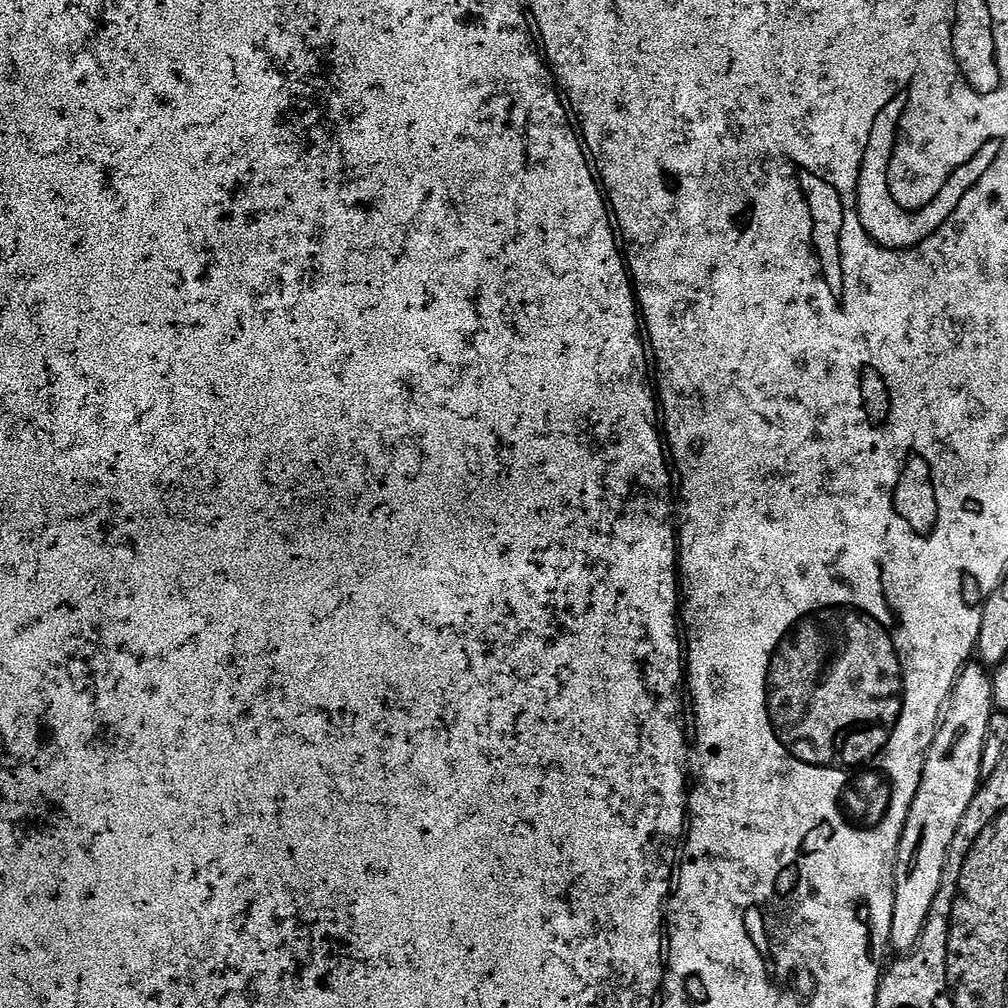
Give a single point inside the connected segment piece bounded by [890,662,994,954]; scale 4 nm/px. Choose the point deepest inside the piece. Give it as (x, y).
(951, 778)

